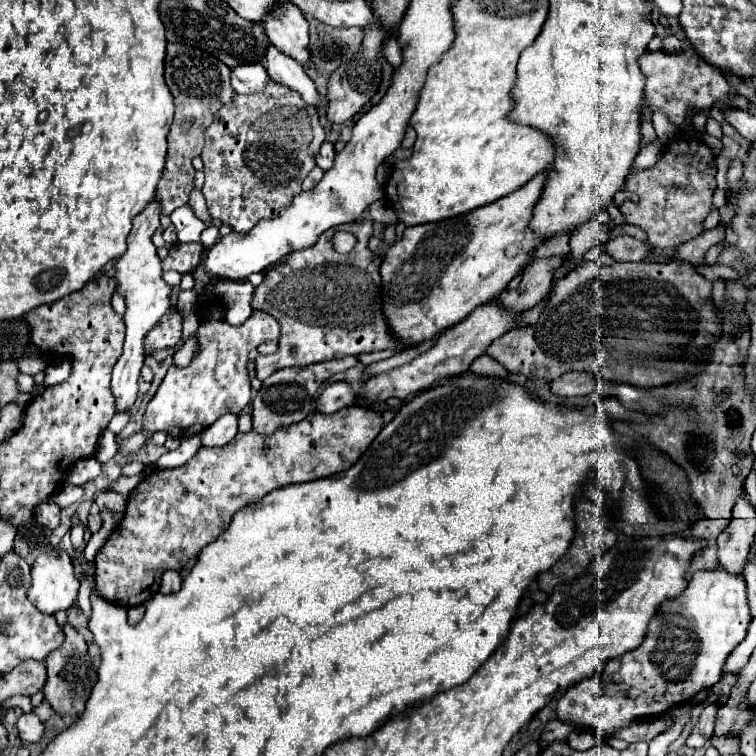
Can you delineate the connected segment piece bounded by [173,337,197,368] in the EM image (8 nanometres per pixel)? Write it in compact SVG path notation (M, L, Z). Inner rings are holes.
M195 337L186 341L185 344L175 352L173 363L181 368L186 367L191 362L196 343L197 341Z

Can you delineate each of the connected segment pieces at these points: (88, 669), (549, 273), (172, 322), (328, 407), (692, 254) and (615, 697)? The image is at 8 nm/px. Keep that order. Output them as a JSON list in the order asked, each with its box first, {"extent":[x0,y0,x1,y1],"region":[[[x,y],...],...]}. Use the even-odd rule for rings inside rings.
[{"extent":[43,624,97,718],"region":[[[69,624],[63,626],[65,632],[65,642],[63,646],[59,646],[55,652],[51,652],[45,660],[47,666],[47,682],[43,686],[43,694],[45,700],[53,706],[55,712],[59,714],[69,714],[73,718],[77,718],[83,710],[85,710],[85,702],[97,682],[97,674],[93,670],[91,658],[87,656],[87,642],[85,638]]]},{"extent":[495,258,563,310],"region":[[[545,258],[535,260],[523,274],[523,280],[517,288],[505,290],[499,294],[495,302],[503,302],[503,306],[511,306],[511,310],[531,310],[537,306],[551,290],[553,272],[559,268],[563,258]]]},{"extent":[143,308,183,354],"region":[[[169,308],[167,314],[147,334],[143,348],[147,350],[147,354],[153,354],[155,350],[163,348],[175,348],[181,340],[181,328],[183,328],[183,316],[175,308]]]},{"extent":[315,382,355,414],"region":[[[335,382],[329,384],[323,394],[315,400],[315,410],[321,414],[333,414],[345,406],[351,406],[355,402],[355,392],[347,382]]]},{"extent":[675,224,725,264],"region":[[[719,224],[717,228],[713,228],[711,232],[703,232],[699,234],[699,238],[693,238],[691,242],[681,244],[675,250],[675,258],[681,262],[691,262],[691,264],[703,264],[703,256],[705,252],[713,246],[719,244],[725,238],[725,226]]]},{"extent":[555,568,751,736],"region":[[[723,568],[711,572],[695,572],[685,592],[677,600],[669,600],[661,606],[647,628],[647,638],[637,650],[611,660],[601,672],[601,678],[599,674],[593,678],[585,678],[579,684],[571,686],[559,698],[555,710],[557,718],[573,726],[589,726],[603,736],[611,736],[613,732],[627,728],[637,720],[651,718],[667,712],[673,706],[687,704],[703,688],[711,688],[721,680],[723,664],[731,650],[745,638],[749,622],[751,614],[747,606],[747,588],[743,582],[743,574],[729,574]]]}]

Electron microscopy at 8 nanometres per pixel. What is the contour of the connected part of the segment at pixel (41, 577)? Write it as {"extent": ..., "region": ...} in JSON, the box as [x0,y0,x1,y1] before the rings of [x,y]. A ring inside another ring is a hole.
{"extent":[29,548,79,614],"region":[[[55,548],[35,558],[31,564],[29,602],[43,614],[55,614],[75,604],[79,582],[73,576],[71,556],[63,548]]]}

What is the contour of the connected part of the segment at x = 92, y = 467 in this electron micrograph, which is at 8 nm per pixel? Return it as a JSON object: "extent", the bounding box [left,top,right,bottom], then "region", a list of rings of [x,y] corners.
{"extent":[65,458,101,486],"region":[[[85,458],[85,460],[79,460],[75,466],[71,466],[65,482],[81,486],[81,484],[93,480],[99,472],[101,472],[101,464],[97,462],[97,458]]]}

